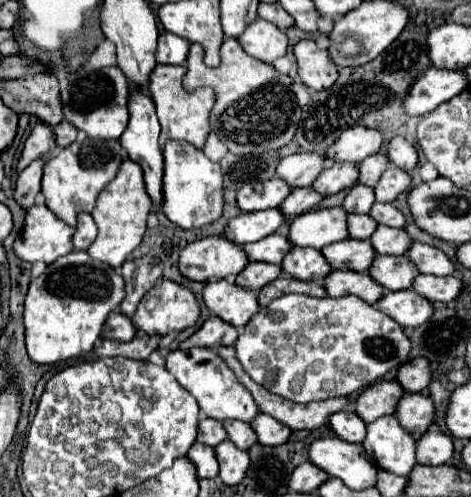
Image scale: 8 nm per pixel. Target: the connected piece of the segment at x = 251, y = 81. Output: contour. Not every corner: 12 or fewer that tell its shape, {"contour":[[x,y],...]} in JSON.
{"contour":[[225,39],[221,63],[191,45],[187,91],[235,155],[287,145],[301,119],[289,75]]}

